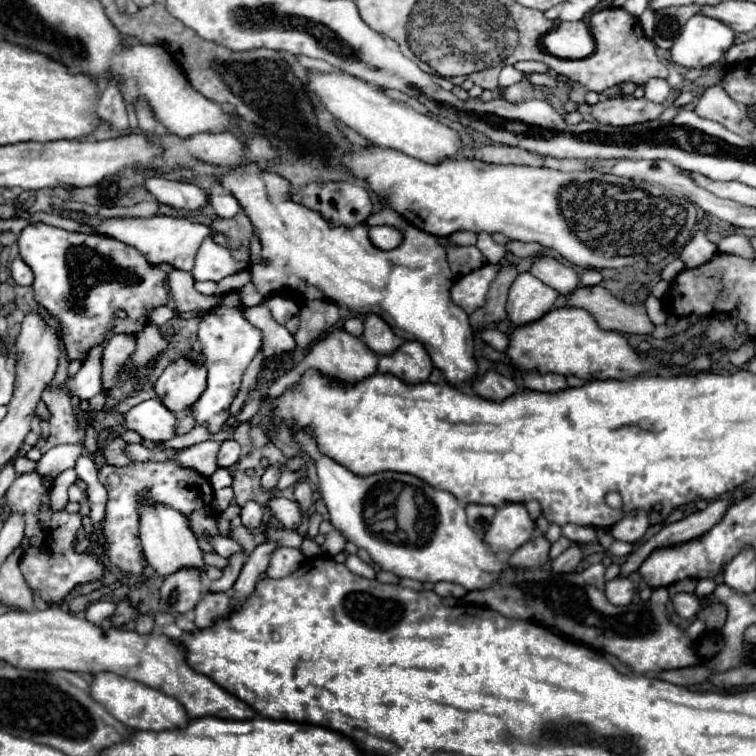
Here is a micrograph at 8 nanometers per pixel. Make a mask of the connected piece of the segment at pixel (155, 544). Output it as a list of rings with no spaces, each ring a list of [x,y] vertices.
[[[140,503],[138,515],[140,515],[140,541],[144,547],[144,557],[158,575],[168,577],[182,567],[200,567],[200,569],[204,567],[202,551],[196,543],[196,535],[192,533],[188,517],[184,517],[184,513],[172,509],[170,505]]]

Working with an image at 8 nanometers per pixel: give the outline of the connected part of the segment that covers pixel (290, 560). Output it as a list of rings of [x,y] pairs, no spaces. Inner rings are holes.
[[[278,547],[278,549],[272,553],[272,559],[270,559],[270,565],[268,565],[266,575],[272,577],[272,579],[288,577],[290,573],[294,573],[294,571],[300,567],[302,561],[304,561],[304,555],[302,555],[300,549]]]

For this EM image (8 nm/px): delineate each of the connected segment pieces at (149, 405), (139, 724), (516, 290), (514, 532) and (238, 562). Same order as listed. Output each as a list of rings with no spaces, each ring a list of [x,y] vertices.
[[[148,399],[124,413],[126,429],[138,431],[144,439],[160,443],[176,437],[176,417],[162,405],[160,399]]]
[[[96,673],[92,675],[92,685],[90,693],[92,699],[102,703],[120,723],[126,727],[138,731],[138,729],[148,729],[148,731],[162,731],[162,729],[174,729],[174,727],[184,727],[188,723],[188,715],[184,707],[174,699],[158,689],[152,689],[144,683],[138,683],[134,679],[120,677],[116,673]]]
[[[520,273],[510,287],[506,311],[514,325],[526,325],[546,315],[554,307],[556,299],[556,289],[536,281],[532,273]]]
[[[506,503],[498,507],[484,541],[494,553],[514,553],[532,537],[534,529],[536,523],[522,503]]]
[[[238,551],[238,553],[234,553],[234,555],[230,555],[228,567],[224,569],[224,575],[222,575],[218,581],[214,581],[214,583],[208,587],[208,591],[228,591],[228,589],[236,583],[236,577],[240,575],[240,569],[242,569],[244,561],[246,561],[246,553],[244,553],[244,551]]]

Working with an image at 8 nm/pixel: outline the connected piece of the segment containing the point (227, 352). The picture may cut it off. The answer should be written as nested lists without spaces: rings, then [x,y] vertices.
[[[236,291],[218,297],[218,305],[212,307],[210,313],[200,317],[198,345],[208,361],[208,387],[188,413],[196,417],[198,425],[208,427],[210,431],[220,431],[228,419],[226,407],[232,403],[240,389],[242,373],[254,359],[256,351],[262,347],[262,331],[248,319],[244,319],[244,305],[240,303],[240,295]]]

